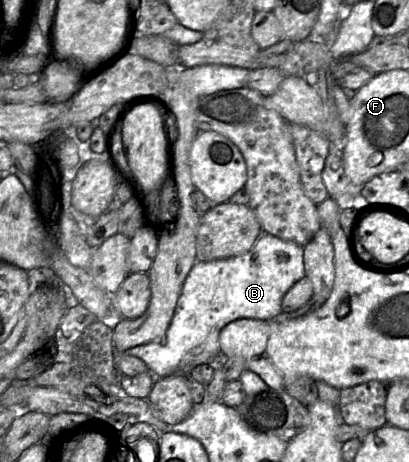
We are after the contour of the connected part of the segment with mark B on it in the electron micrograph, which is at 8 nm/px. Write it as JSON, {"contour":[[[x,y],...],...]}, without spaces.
{"contour":[[[263,233],[254,246],[242,255],[209,262],[197,261],[184,281],[174,316],[162,340],[117,352],[143,360],[156,378],[176,372],[187,375],[191,368],[198,364],[220,364],[223,355],[220,352],[219,335],[222,328],[240,318],[272,320],[282,312],[281,304],[287,291],[305,276],[303,246]]]}

